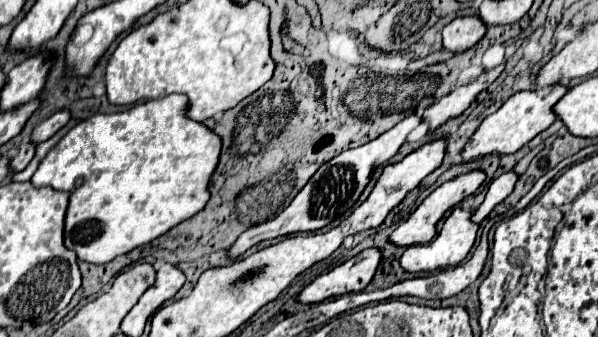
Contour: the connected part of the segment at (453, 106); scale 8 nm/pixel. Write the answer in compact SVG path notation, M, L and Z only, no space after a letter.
M500 65L500 67L492 69L492 71L486 71L486 73L482 73L476 81L472 81L472 83L468 83L468 85L464 85L464 87L458 87L458 89L450 91L446 97L442 97L440 101L432 103L432 105L424 111L424 115L422 115L422 121L426 121L426 123L430 125L428 131L434 133L434 131L440 129L446 121L462 115L462 113L470 107L470 103L476 99L476 95L478 95L480 91L488 89L488 87L498 79L498 75L502 73L502 69L504 69L504 65Z

